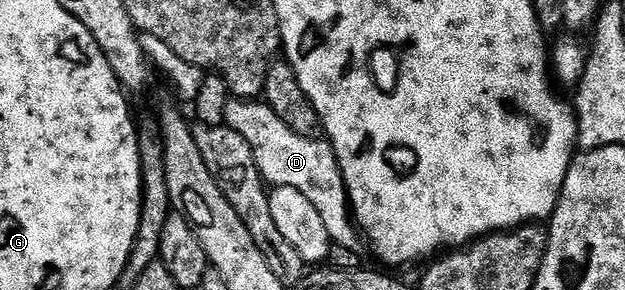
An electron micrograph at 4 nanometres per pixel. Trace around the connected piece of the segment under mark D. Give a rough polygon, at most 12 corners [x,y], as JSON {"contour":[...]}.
{"contour":[[231,99],[268,186],[315,205],[334,246],[361,245],[328,140],[299,137],[263,101]]}

